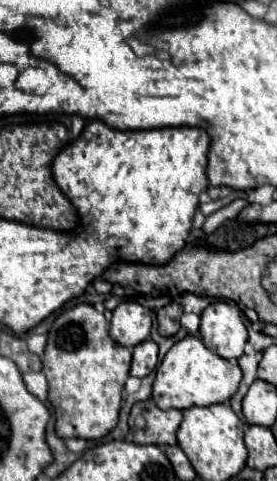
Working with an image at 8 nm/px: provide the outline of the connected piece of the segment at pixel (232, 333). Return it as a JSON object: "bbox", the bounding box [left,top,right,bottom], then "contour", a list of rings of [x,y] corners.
{"bbox":[201,301,247,359],"contour":[[[215,301],[201,313],[201,341],[223,359],[239,359],[247,341],[241,311],[225,301]]]}

